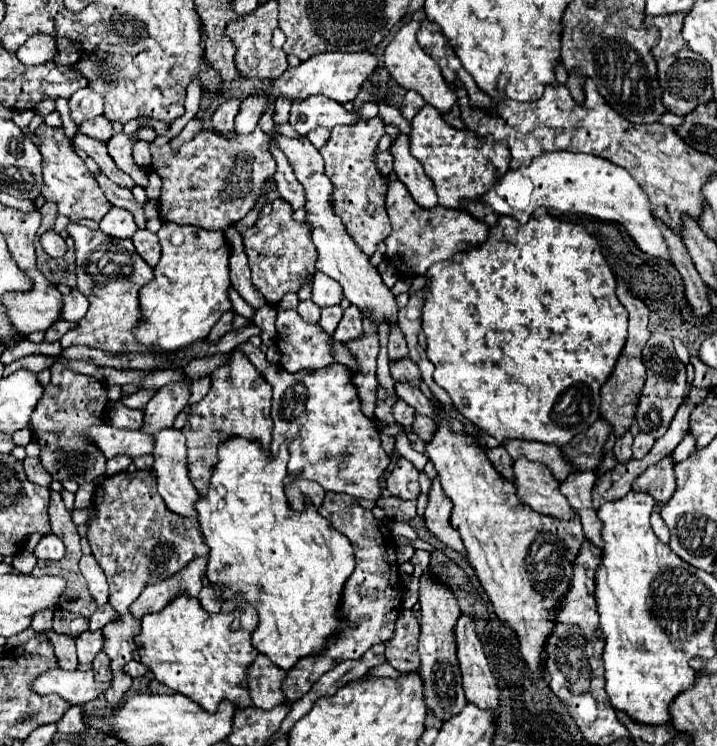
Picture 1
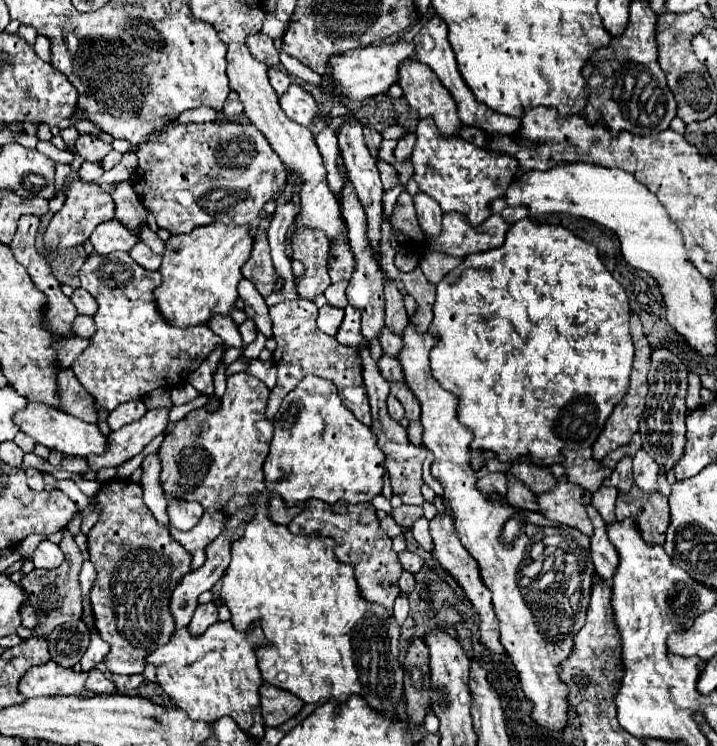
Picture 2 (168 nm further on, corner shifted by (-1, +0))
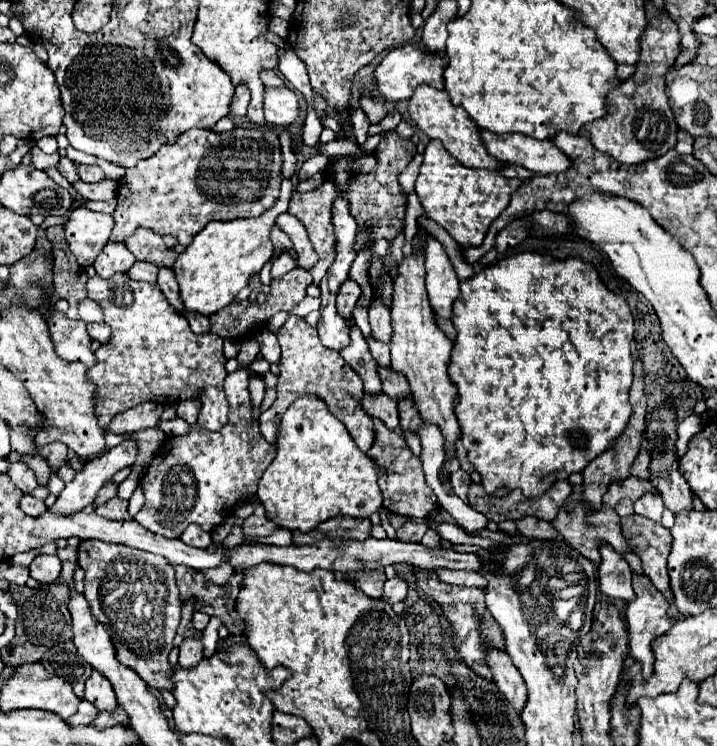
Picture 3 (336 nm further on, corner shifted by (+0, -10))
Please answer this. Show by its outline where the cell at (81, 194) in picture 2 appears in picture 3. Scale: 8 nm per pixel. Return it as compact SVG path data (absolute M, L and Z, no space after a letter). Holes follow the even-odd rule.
M73 209L67 223L63 225L65 241L79 265L93 265L101 247L109 241L113 231L113 217L91 209Z

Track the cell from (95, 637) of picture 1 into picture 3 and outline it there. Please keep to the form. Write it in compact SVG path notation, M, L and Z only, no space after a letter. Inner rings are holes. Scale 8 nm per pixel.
M93 671L91 677L85 681L85 699L95 703L99 711L113 711L113 707L117 707L111 683L105 679L105 675L97 671Z

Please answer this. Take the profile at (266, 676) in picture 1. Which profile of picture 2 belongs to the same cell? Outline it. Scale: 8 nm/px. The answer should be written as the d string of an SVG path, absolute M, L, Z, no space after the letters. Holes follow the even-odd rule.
M264 685L260 689L260 697L262 697L262 717L266 721L268 727L278 727L284 721L292 719L296 713L302 711L304 701L294 697L292 693L286 693L282 689L274 689L270 685Z

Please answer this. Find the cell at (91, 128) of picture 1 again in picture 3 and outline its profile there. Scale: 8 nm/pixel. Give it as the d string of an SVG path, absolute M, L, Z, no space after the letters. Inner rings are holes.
M79 165L79 177L87 183L95 183L95 181L103 181L105 173L99 165Z

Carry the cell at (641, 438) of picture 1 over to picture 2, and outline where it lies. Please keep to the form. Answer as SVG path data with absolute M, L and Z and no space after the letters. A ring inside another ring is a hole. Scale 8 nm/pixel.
M638 451L634 457L634 483L646 493L656 493L658 491L658 465L650 461L646 451Z

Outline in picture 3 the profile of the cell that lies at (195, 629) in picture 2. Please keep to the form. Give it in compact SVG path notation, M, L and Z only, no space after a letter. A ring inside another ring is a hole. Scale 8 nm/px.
M187 637L179 647L181 667L193 667L203 659L203 637Z

